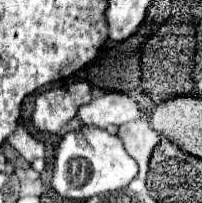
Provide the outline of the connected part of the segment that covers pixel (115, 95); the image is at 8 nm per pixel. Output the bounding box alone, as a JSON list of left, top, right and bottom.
[78,91,144,129]

